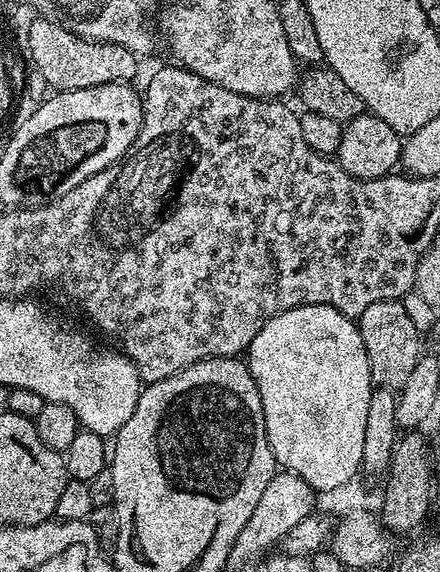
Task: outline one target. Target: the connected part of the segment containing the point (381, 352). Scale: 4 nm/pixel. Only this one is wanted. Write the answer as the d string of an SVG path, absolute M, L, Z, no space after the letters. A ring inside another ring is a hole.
M384 300L383 302L375 302L372 306L367 306L367 310L363 310L361 316L356 317L355 323L358 330L361 332L361 337L363 338L363 350L367 350L367 366L371 370L371 378L373 379L374 385L379 388L391 388L394 390L399 390L407 382L407 377L410 376L411 370L415 370L419 359L419 351L417 352L417 347L420 346L422 337L419 335L418 330L415 328L413 322L411 322L410 315L404 310L404 306L401 300Z

